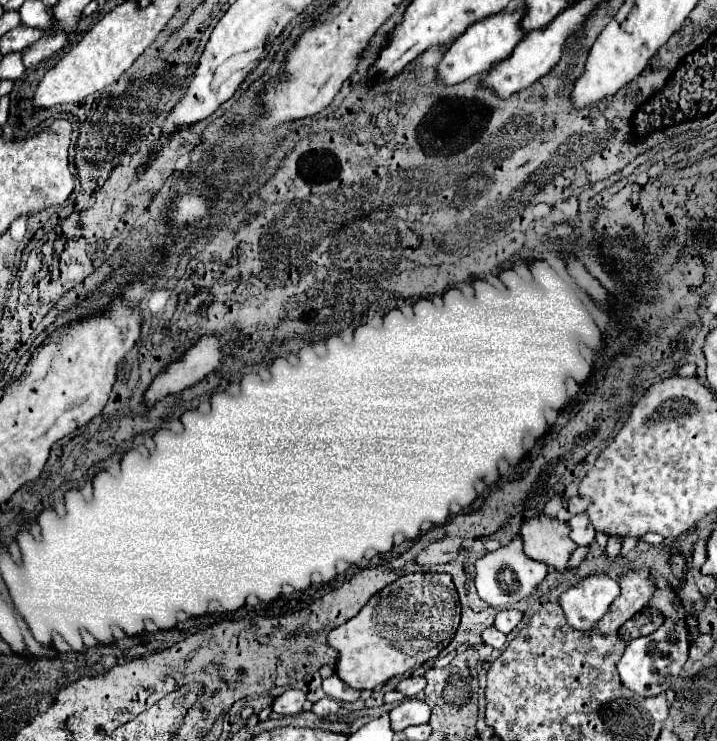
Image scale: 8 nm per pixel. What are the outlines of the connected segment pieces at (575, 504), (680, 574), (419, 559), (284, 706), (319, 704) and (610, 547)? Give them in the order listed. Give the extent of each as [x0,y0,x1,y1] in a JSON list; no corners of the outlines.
[[568,495,590,515],[668,553,686,583],[416,539,462,565],[272,689,306,715],[312,697,340,717],[606,535,622,561]]

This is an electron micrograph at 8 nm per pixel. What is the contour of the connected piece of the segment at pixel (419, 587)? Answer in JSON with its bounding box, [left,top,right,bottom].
[328,573,460,691]

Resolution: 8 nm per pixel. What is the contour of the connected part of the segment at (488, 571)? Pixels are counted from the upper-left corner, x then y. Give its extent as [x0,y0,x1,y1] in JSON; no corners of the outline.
[476,539,548,607]

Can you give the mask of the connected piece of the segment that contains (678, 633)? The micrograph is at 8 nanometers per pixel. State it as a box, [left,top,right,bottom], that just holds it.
[618,619,688,697]

